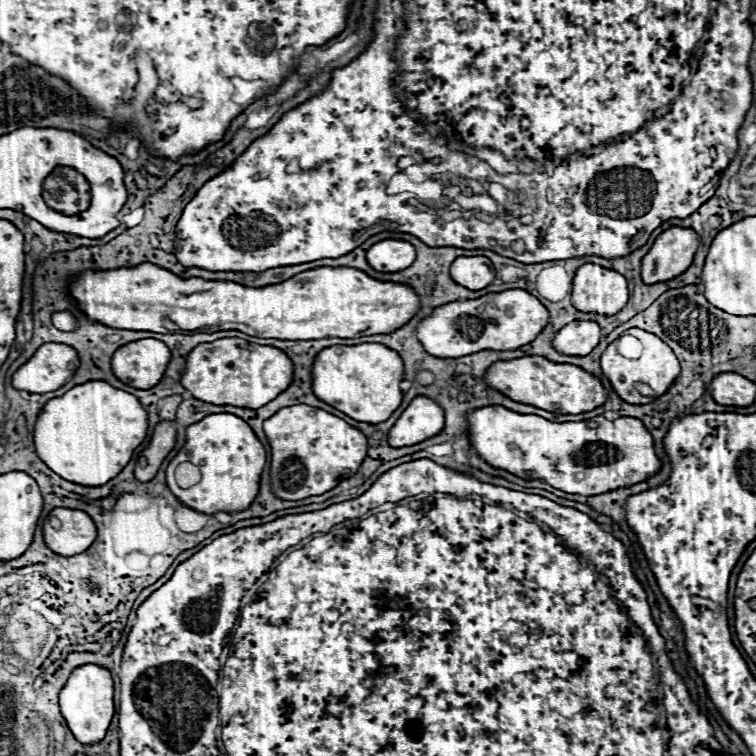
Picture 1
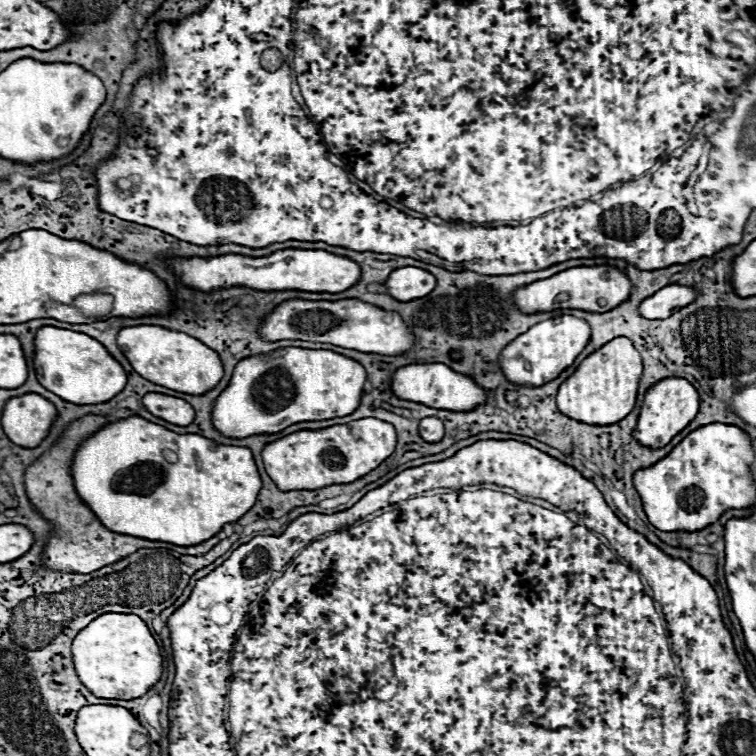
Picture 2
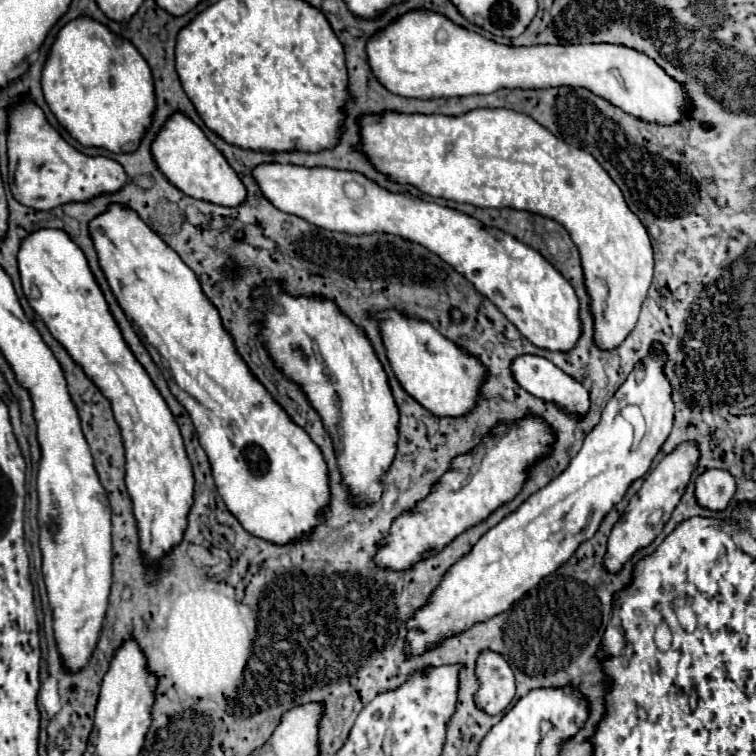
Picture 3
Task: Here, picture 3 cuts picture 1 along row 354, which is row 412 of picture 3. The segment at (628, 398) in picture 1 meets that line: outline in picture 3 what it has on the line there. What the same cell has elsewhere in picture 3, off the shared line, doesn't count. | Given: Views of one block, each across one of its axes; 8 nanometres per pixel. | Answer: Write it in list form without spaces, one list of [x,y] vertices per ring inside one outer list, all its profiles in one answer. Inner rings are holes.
[[[654,342],[652,354],[648,358],[642,358],[634,370],[628,374],[626,382],[616,390],[616,394],[608,400],[608,404],[602,410],[600,422],[594,426],[594,430],[584,438],[584,444],[576,458],[572,458],[570,466],[554,478],[548,486],[534,492],[518,510],[508,514],[502,522],[498,522],[494,528],[490,528],[464,558],[454,562],[448,572],[444,574],[440,586],[432,590],[428,596],[428,602],[420,606],[420,610],[414,610],[412,616],[406,622],[406,654],[420,656],[432,646],[438,646],[444,638],[462,634],[464,630],[472,628],[478,622],[486,622],[492,616],[506,612],[516,600],[520,600],[528,590],[532,590],[544,576],[556,572],[574,552],[576,548],[594,536],[598,530],[602,518],[624,498],[628,486],[644,476],[650,470],[650,464],[654,456],[658,454],[660,446],[666,442],[668,434],[672,432],[674,424],[674,402],[672,402],[672,386],[668,382],[668,376],[664,374],[664,362],[668,362],[668,356],[664,354],[664,348]],[[626,406],[636,406],[644,418],[644,436],[634,444],[634,428],[632,424],[622,416],[622,410]]]

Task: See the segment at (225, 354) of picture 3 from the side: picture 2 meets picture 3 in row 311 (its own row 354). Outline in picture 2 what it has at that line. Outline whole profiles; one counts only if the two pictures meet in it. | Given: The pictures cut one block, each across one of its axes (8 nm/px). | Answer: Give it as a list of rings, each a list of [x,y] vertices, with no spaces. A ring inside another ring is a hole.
[[[126,326],[118,332],[116,344],[140,376],[170,390],[198,396],[212,390],[224,374],[218,354],[186,332],[162,326]]]

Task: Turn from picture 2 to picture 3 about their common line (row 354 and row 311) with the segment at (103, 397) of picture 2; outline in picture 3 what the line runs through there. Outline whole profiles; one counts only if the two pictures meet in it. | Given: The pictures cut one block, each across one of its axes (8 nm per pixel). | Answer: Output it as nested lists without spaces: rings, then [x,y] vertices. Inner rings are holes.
[[[44,228],[24,238],[18,268],[22,290],[34,312],[112,404],[126,448],[126,486],[134,502],[144,562],[156,566],[170,548],[180,544],[192,506],[194,478],[178,424],[144,366],[128,350],[84,252],[66,232]]]

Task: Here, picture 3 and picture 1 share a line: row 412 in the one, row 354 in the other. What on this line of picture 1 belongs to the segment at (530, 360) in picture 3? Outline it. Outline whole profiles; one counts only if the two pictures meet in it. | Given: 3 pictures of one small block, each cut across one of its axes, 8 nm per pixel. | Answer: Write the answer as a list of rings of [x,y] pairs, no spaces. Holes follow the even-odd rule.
[[[574,320],[566,324],[552,340],[554,348],[568,356],[586,356],[600,342],[602,328],[594,320]]]

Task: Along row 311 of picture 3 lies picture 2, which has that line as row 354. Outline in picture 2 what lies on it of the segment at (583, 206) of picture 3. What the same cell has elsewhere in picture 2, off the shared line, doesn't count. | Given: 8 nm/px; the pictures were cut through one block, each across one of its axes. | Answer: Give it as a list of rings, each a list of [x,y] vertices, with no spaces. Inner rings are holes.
[[[624,336],[612,338],[608,344],[592,352],[576,372],[558,390],[558,408],[564,416],[590,426],[608,426],[626,418],[634,404],[642,376],[642,358],[632,342]]]

